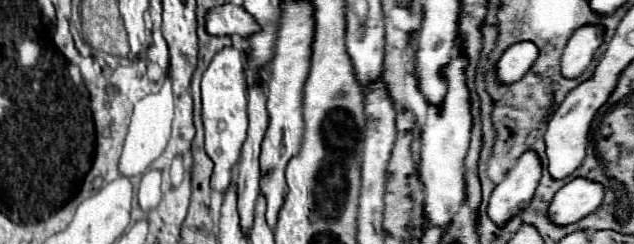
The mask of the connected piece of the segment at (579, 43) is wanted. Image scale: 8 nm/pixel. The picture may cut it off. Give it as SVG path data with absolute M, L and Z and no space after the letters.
M583 25L569 39L563 57L561 57L561 73L563 77L579 77L587 65L593 61L595 51L603 43L605 27L603 25Z

